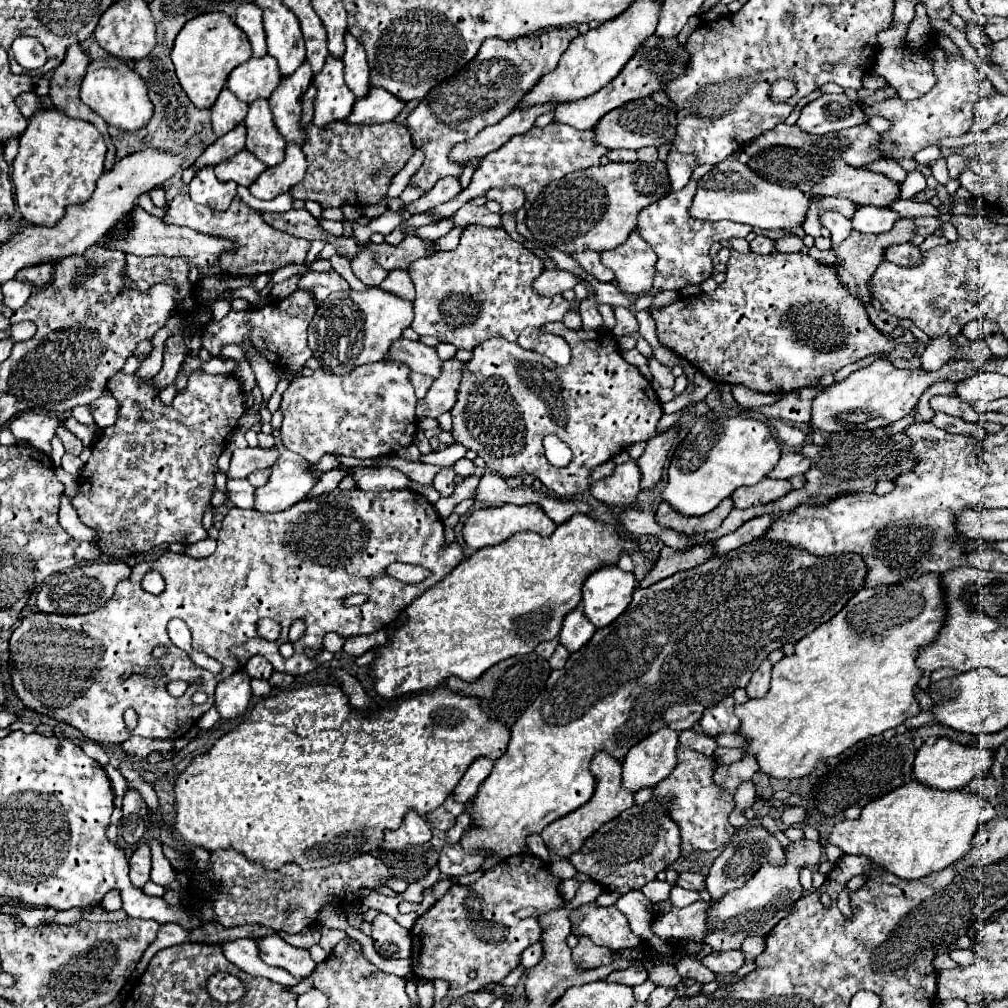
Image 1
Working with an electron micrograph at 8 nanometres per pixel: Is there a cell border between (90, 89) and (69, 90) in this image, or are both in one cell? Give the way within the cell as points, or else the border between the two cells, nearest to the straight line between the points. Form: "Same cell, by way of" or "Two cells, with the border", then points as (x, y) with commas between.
Two cells, with the border (90, 61), (85, 79), (81, 84), (80, 97), (93, 112), (96, 112), (108, 124), (108, 127)

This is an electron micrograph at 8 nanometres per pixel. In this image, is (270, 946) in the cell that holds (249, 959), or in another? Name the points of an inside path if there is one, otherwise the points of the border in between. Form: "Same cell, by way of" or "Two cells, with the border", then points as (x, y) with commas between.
Two cells, with the border (255, 939), (259, 949), (259, 958), (267, 966), (282, 968), (299, 980)

